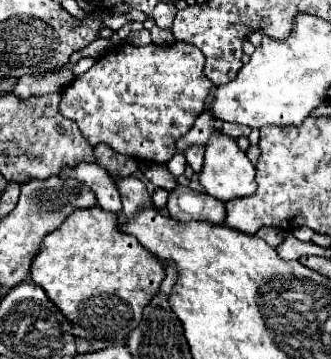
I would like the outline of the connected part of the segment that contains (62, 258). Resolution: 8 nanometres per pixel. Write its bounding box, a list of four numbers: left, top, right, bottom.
[30,207,166,343]

